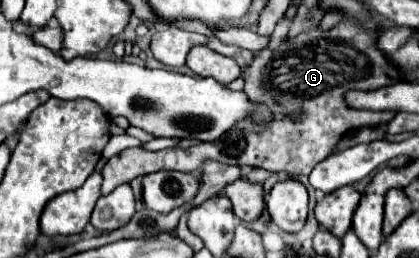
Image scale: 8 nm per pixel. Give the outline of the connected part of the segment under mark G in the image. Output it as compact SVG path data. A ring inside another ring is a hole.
M347 20L339 22L335 28L327 32L311 30L307 34L287 38L277 50L257 52L253 64L247 68L243 78L243 92L251 100L263 102L273 110L275 120L271 124L255 126L239 122L221 140L211 144L199 142L189 148L167 148L159 152L127 148L121 154L107 160L107 164L103 166L101 194L107 196L117 186L157 170L197 172L197 168L201 168L201 164L207 160L239 166L261 166L269 172L311 174L315 164L319 164L327 154L335 150L339 138L347 130L373 124L387 124L395 116L395 112L367 112L347 108L347 104L343 102L343 94L351 88L377 90L381 86L389 86L401 80L401 76L397 76L397 70L375 48L373 34L363 30L355 22ZM299 108L305 112L305 116L293 122L287 112Z

